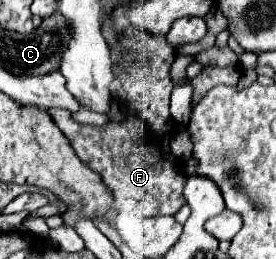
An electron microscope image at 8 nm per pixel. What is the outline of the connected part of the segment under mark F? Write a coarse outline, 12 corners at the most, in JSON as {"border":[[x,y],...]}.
{"border":[[123,16],[141,56],[127,118],[97,128],[47,112],[101,174],[121,212],[173,216],[185,204],[169,150],[175,50]]}

